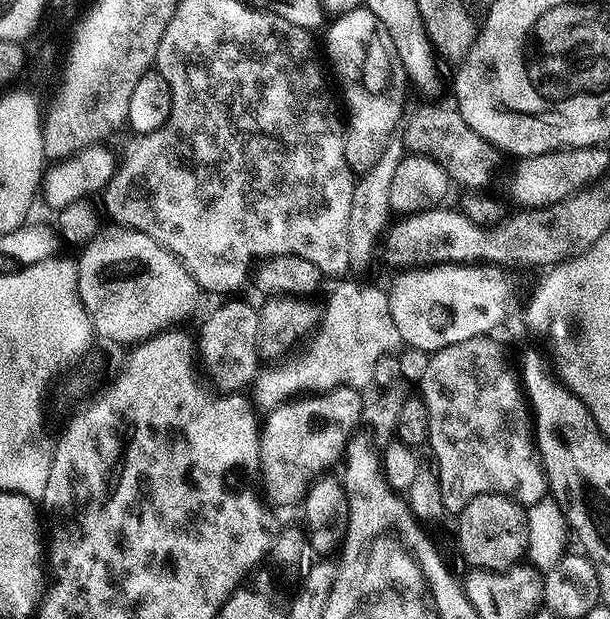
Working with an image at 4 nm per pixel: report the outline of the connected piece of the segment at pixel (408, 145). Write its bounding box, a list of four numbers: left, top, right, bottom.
[399,102,499,189]

